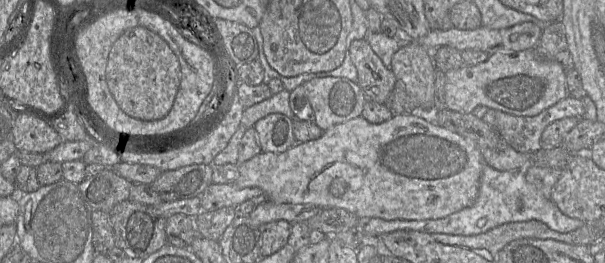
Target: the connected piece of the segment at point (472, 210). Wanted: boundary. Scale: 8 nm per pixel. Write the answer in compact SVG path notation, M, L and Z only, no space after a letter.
M484 163L476 201L469 207L444 218L427 220L384 220L370 218L363 221L363 244L379 245L379 237L396 230L413 230L426 233L472 236L509 222L537 220L560 233L582 227L585 222L564 215L558 206L545 198L537 188L526 181L524 170L499 171Z

